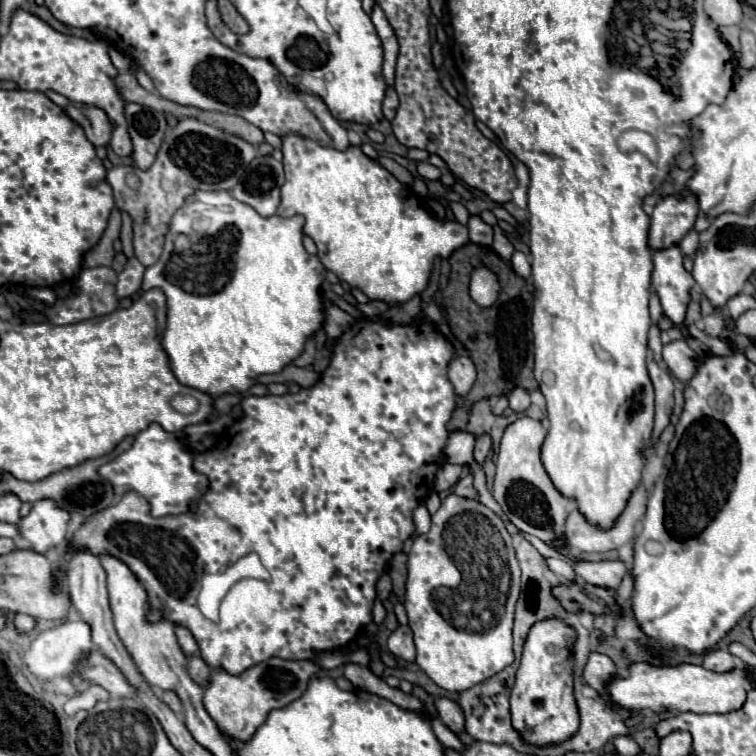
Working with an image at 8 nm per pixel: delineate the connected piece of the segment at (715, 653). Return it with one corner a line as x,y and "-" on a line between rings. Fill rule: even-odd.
707,650
703,654
703,666
717,673
731,672
735,666
731,660
731,653
727,650

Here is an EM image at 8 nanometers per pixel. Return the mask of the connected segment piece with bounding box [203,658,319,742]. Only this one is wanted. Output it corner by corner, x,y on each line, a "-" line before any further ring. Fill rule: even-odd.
269,658
237,676
225,672
223,668
213,668
209,674
209,686
203,692
203,704
225,734
231,734
233,738
245,742
265,722
271,710
285,708
295,698
299,698
305,692
309,678
317,670
319,666
315,666
311,660
283,660
283,658

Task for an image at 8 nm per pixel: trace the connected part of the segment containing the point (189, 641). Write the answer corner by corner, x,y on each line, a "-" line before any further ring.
177,624
177,626
175,626
175,632
177,632
177,640
179,640
179,644
181,644
181,648
183,648
185,654
193,654
195,650
199,650
193,634
191,634
185,626
179,626
179,624

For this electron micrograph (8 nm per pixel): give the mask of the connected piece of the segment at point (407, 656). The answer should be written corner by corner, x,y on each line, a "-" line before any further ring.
397,626
397,630
391,632
387,646
401,660
407,660
407,662
415,660
415,644
411,642
411,628
409,626

